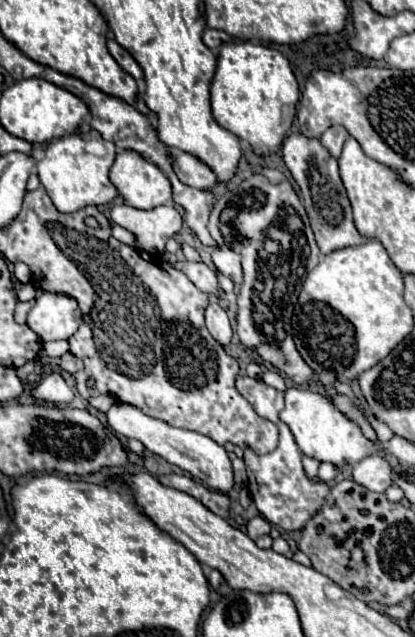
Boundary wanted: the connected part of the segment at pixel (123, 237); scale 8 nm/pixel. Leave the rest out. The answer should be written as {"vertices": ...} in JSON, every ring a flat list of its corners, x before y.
{"vertices":[[112,223,112,235,114,235,120,243,126,243,126,245,136,247,136,237,134,237,134,233,130,233,128,229,124,229,124,227,116,225,116,223]]}

